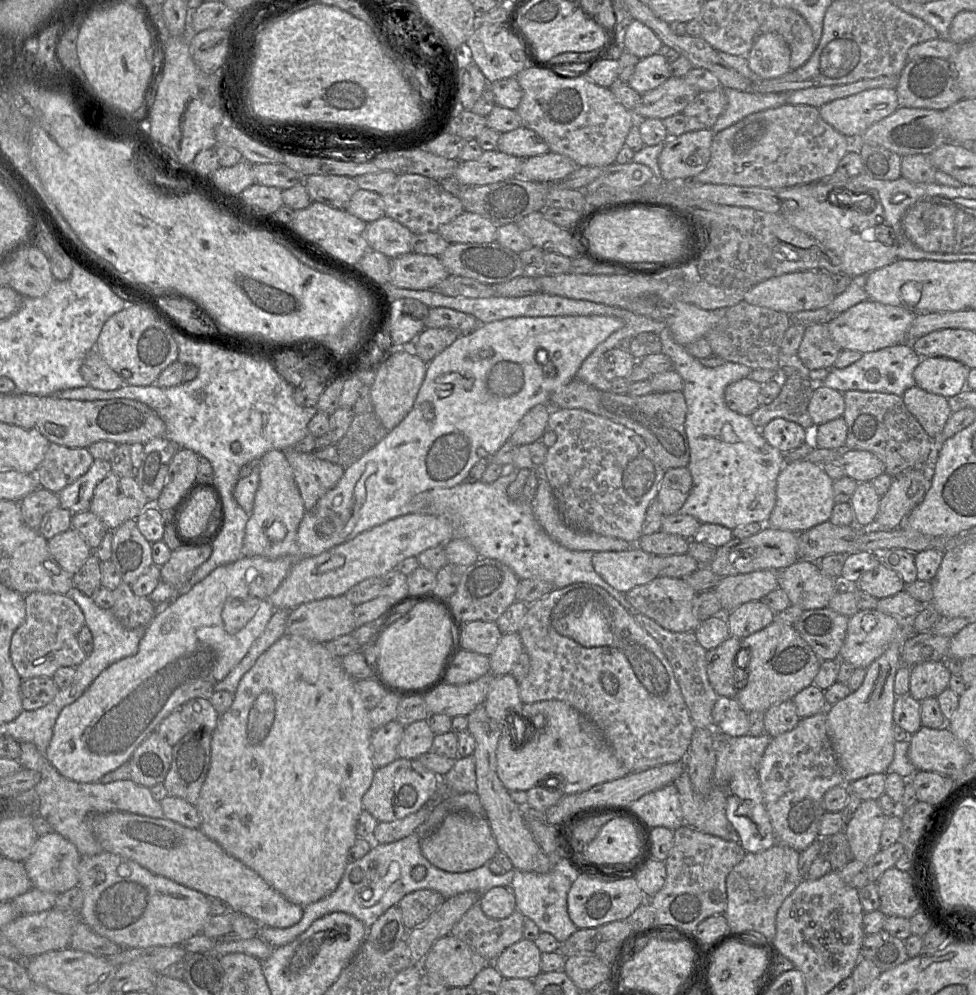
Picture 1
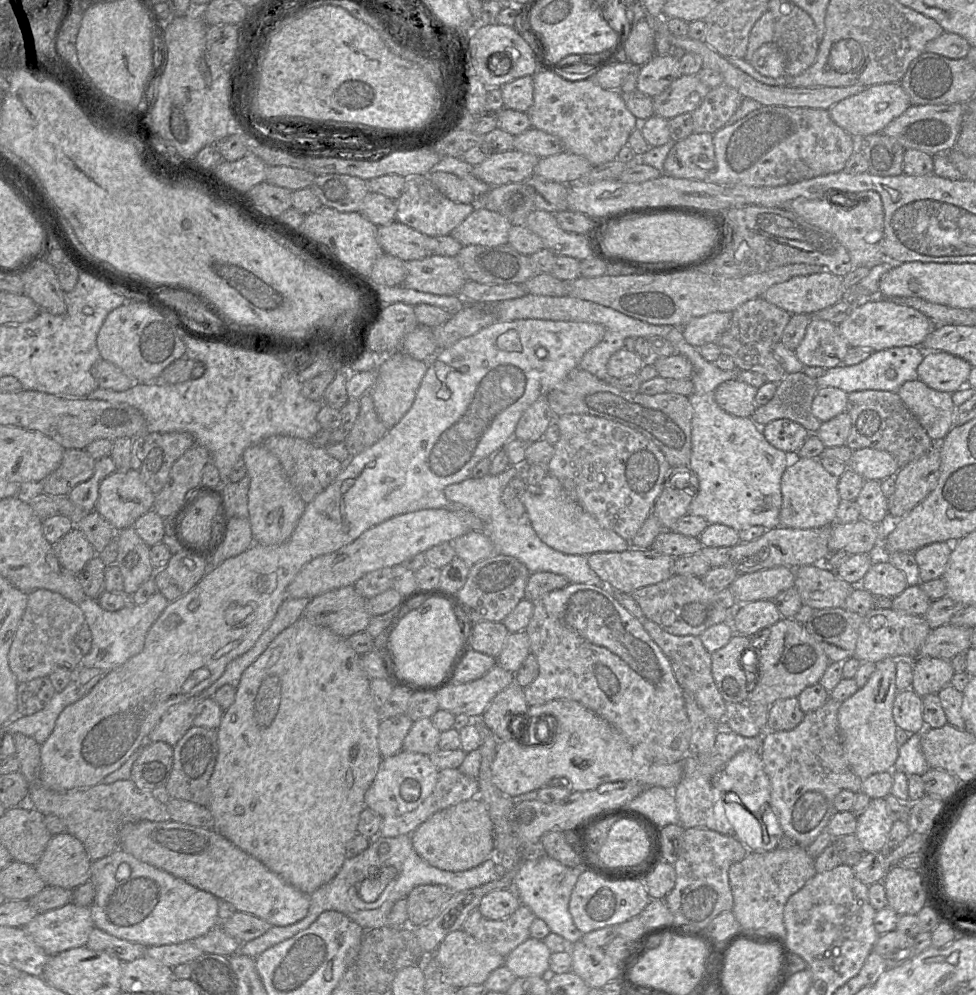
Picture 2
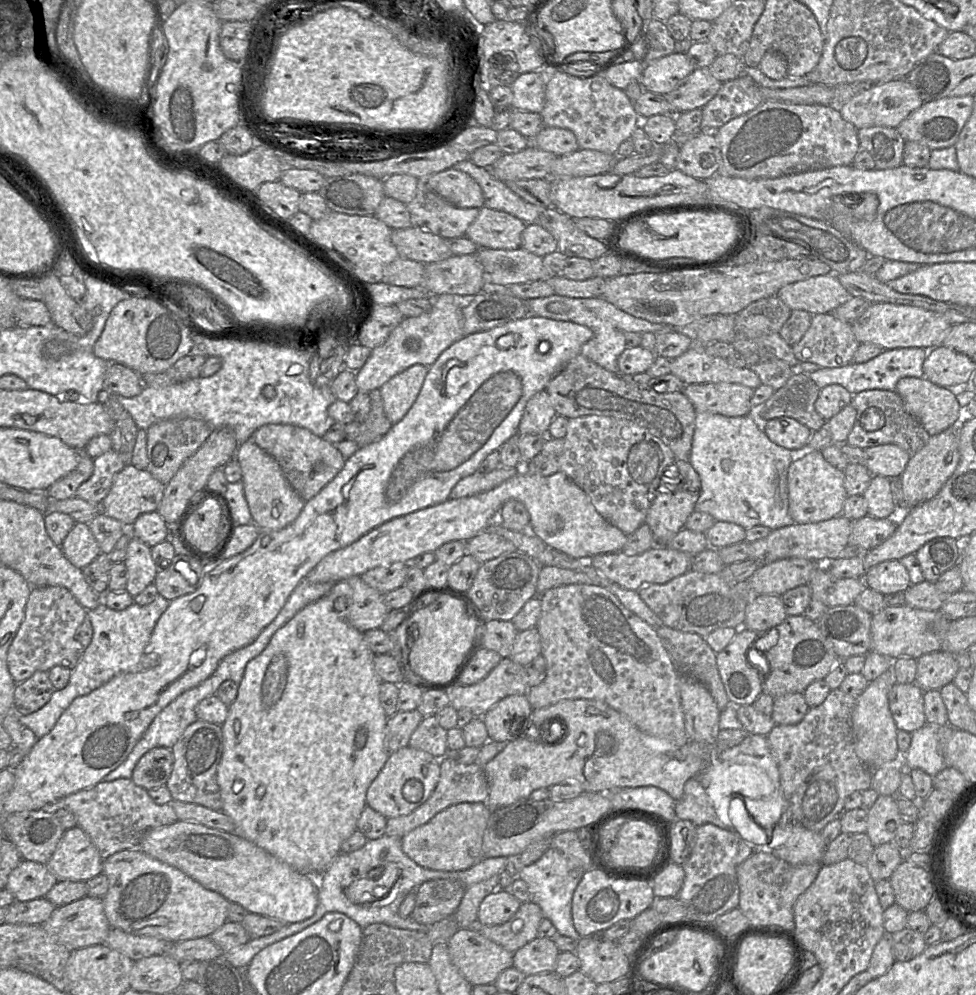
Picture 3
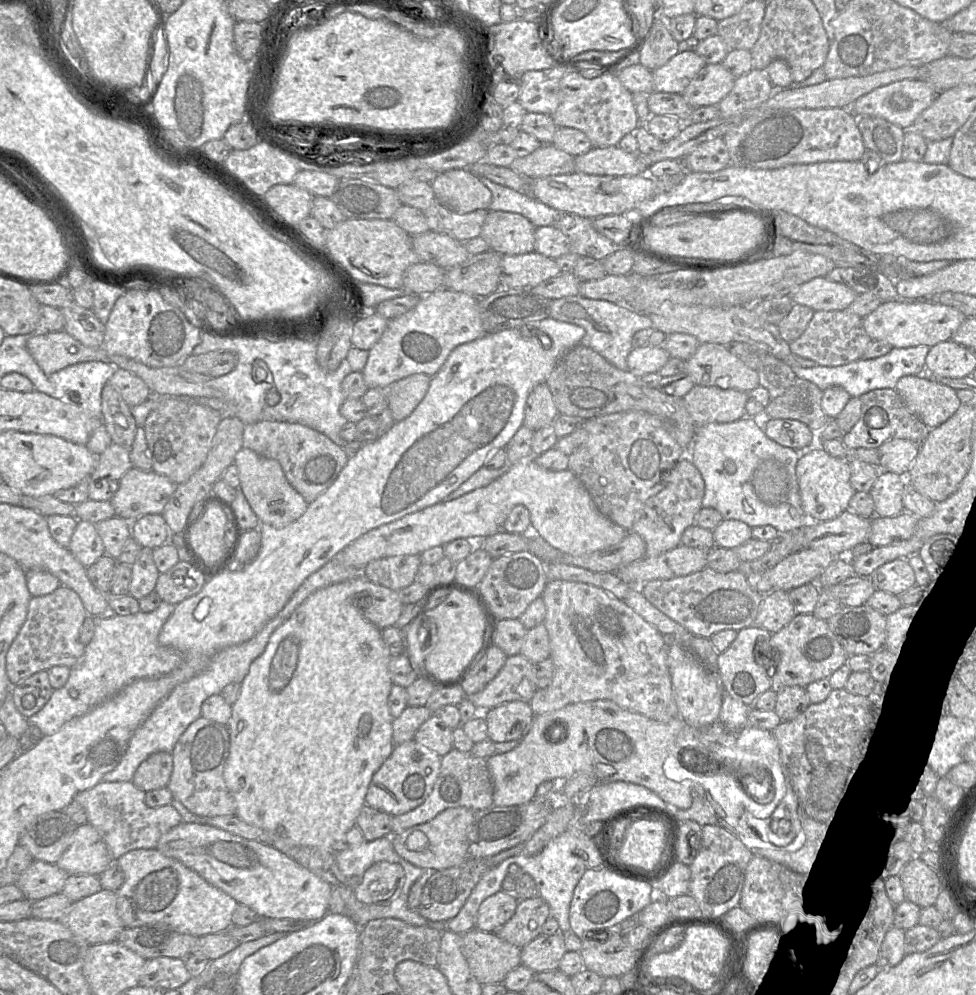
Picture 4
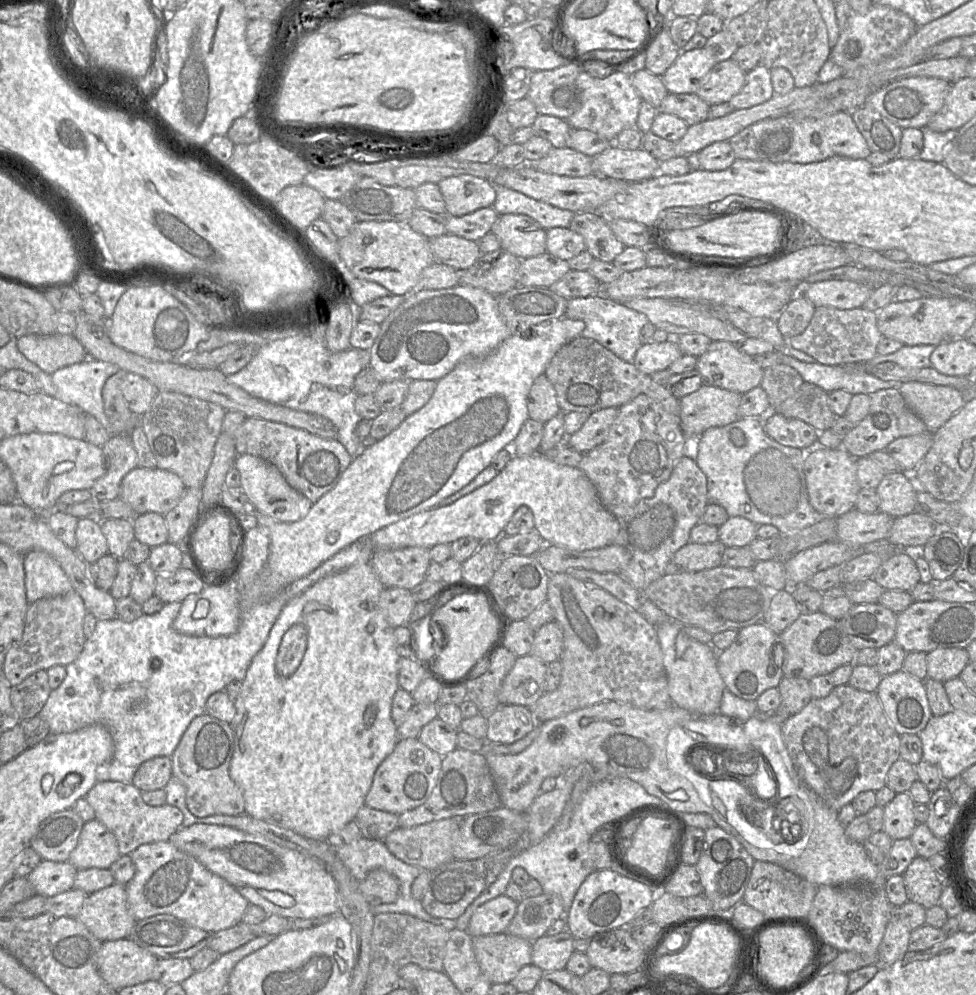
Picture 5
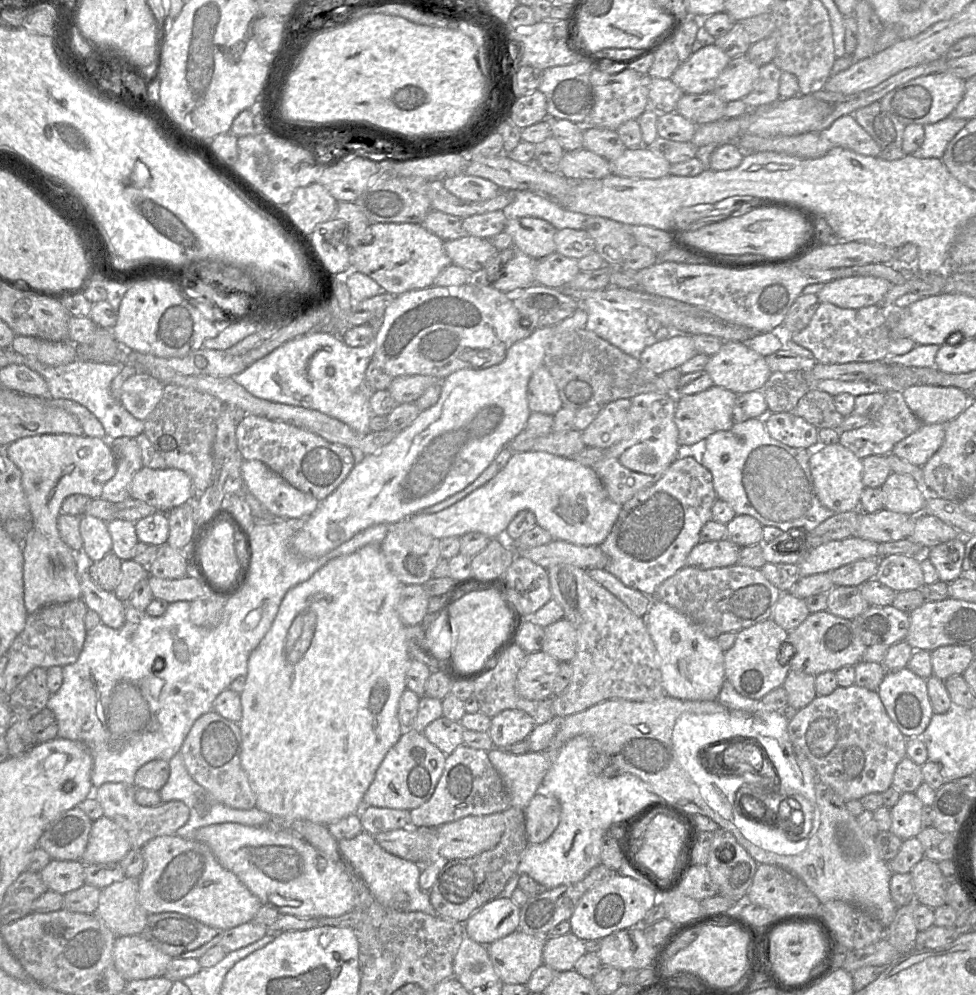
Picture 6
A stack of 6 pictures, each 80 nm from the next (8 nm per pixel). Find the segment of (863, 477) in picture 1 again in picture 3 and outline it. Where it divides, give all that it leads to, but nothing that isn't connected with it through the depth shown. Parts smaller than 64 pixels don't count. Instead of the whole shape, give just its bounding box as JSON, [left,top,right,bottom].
[864,444,911,478]

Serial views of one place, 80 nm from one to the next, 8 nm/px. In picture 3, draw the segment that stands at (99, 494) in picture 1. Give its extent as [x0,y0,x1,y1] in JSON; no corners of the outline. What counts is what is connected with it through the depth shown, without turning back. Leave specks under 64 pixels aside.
[100,463,165,529]

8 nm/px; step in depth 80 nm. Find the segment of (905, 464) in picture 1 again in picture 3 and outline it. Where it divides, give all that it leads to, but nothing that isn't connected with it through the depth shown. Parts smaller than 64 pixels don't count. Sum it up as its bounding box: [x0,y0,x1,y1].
[846,390,930,456]

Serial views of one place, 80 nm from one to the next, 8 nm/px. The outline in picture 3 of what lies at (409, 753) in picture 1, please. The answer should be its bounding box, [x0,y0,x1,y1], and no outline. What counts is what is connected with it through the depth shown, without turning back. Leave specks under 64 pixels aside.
[409,716,449,759]

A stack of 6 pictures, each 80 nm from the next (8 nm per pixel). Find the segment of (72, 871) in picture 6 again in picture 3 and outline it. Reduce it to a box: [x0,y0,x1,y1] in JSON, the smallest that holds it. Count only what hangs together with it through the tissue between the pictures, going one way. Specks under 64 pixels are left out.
[5,860,57,901]

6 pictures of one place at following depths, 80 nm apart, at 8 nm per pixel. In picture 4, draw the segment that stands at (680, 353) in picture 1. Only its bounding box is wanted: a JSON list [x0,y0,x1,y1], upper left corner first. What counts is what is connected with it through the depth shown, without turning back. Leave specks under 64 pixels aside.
[684,416,809,533]

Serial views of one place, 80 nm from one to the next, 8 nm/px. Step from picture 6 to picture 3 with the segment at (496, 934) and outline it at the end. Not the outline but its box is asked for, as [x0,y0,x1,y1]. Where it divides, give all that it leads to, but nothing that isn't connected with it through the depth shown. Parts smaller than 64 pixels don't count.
[477,888,520,926]

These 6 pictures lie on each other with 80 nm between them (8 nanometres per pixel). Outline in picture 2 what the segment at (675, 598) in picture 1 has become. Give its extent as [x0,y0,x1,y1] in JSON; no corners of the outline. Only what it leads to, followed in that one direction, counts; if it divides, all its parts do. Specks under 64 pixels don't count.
[630,575,735,636]

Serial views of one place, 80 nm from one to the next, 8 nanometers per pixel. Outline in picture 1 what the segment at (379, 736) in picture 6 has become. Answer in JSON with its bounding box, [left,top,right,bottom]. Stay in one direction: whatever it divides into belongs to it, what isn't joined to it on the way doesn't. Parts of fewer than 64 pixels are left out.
[195,634,376,908]

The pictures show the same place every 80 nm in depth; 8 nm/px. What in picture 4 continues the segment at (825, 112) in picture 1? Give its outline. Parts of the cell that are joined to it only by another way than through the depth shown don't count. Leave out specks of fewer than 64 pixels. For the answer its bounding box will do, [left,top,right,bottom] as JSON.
[849,79,939,130]

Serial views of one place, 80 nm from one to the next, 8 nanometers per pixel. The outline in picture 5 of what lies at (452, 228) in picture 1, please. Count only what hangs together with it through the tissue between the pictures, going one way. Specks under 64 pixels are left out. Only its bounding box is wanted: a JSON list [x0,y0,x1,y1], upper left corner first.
[490,215,546,259]

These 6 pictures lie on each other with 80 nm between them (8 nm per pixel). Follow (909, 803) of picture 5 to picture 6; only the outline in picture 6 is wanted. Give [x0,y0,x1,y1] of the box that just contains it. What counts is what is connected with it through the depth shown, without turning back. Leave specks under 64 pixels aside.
[890,793,923,840]

